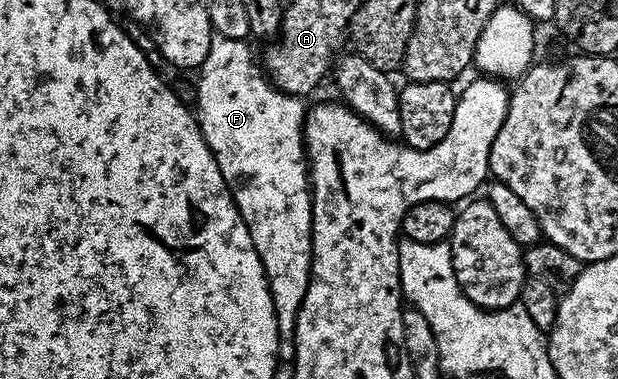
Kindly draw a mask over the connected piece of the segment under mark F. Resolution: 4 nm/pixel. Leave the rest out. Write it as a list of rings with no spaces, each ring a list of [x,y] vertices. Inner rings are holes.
[[[214,33],[211,40],[211,49],[207,52],[207,58],[202,62],[199,69],[201,77],[197,80],[197,108],[195,104],[195,115],[197,125],[201,127],[203,138],[223,174],[223,178],[229,187],[229,193],[233,195],[235,206],[251,234],[251,242],[263,262],[265,277],[271,290],[271,302],[275,306],[275,318],[277,319],[277,350],[280,359],[285,362],[292,361],[293,358],[293,339],[295,338],[295,326],[297,325],[297,315],[303,306],[303,298],[307,294],[309,285],[309,271],[313,269],[313,193],[309,186],[309,169],[307,167],[307,157],[305,154],[305,113],[307,104],[302,97],[289,96],[285,92],[273,87],[269,77],[265,75],[262,65],[253,56],[252,50],[248,46],[249,42],[245,40],[227,38],[226,35]]]

